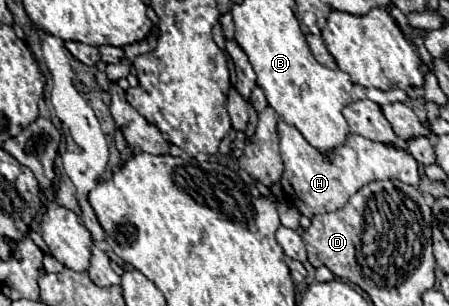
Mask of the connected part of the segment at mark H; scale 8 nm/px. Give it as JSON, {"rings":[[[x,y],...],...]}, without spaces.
{"rings":[[[284,120],[278,122],[278,136],[280,136],[280,156],[284,160],[284,178],[288,180],[292,202],[296,204],[298,212],[304,216],[326,214],[336,208],[342,208],[350,196],[354,196],[362,186],[374,180],[400,180],[412,186],[420,184],[418,176],[418,162],[408,154],[408,150],[400,146],[388,146],[382,142],[372,142],[364,136],[350,134],[344,146],[332,150],[332,162],[326,156],[310,146],[306,138]]]}

